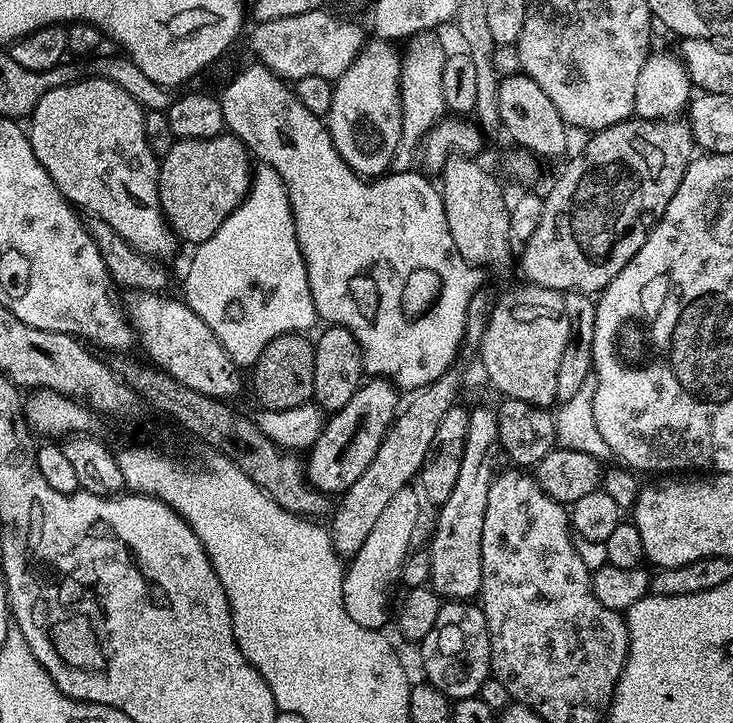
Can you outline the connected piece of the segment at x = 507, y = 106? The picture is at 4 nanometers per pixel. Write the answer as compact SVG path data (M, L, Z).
M517 74L505 76L498 86L498 114L500 115L500 127L513 140L513 145L529 151L537 158L552 160L560 156L568 148L569 125L564 123L562 114L558 114L558 106L546 98L546 93L538 82L534 82L530 76Z

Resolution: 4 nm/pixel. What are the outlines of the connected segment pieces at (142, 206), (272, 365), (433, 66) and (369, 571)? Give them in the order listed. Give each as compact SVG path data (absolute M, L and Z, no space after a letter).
M93 76L86 80L80 80L77 84L58 86L54 90L42 94L38 106L32 111L30 117L32 128L29 127L27 129L28 140L32 144L32 149L40 165L48 171L50 178L58 186L58 190L72 205L77 209L83 210L89 217L96 217L108 222L114 230L118 230L118 234L122 234L122 238L126 238L126 242L130 242L130 246L134 246L134 250L138 250L142 254L153 258L165 258L164 256L170 255L175 250L176 244L178 245L178 237L173 232L172 225L164 217L164 211L160 209L160 160L152 153L150 146L146 142L144 113L145 109L141 107L141 104L126 91L122 90L121 86L116 85L110 80L103 80L101 76Z
M299 332L274 338L256 359L252 372L252 388L264 410L290 410L312 400L314 390L314 358L316 349L311 339Z
M435 31L418 32L407 41L408 49L402 52L400 62L400 101L402 102L402 134L400 149L396 152L395 167L408 170L413 167L412 151L421 147L429 130L440 123L445 115L442 98L442 66L446 49L442 41L436 37Z
M408 485L398 490L387 502L381 517L374 522L369 537L363 542L345 567L343 578L343 605L358 626L379 631L388 620L388 606L401 570L407 563L412 538L422 514L424 502L417 487Z

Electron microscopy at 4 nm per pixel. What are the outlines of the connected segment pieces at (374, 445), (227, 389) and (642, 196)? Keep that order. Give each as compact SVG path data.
M372 378L361 383L360 389L342 406L342 410L331 413L327 417L322 434L306 452L306 471L308 483L325 494L343 494L362 474L366 466L378 454L378 446L382 446L389 426L398 415L401 407L401 393L395 384L383 378Z
M132 292L126 300L126 319L138 344L144 347L157 368L161 368L170 378L182 382L190 390L198 390L198 394L206 394L215 400L231 401L232 396L240 392L240 376L237 365L226 354L222 342L214 338L214 330L190 310L183 299L171 300L168 294L158 292Z
M629 118L609 128L593 131L589 136L592 137L589 138L588 145L565 166L564 173L553 182L548 196L545 195L543 197L544 205L542 206L542 218L538 221L538 230L534 230L534 234L530 234L530 238L523 241L522 244L524 253L520 256L520 272L524 276L521 277L525 281L537 284L543 288L549 288L561 294L575 291L599 294L603 292L604 287L611 280L618 278L618 270L622 270L622 266L626 266L626 262L630 262L630 258L634 258L634 254L638 254L638 250L642 250L642 242L646 242L648 232L656 225L656 221L662 218L670 198L674 198L674 190L678 190L678 186L686 174L689 160L693 159L694 156L692 128L680 118L670 120Z

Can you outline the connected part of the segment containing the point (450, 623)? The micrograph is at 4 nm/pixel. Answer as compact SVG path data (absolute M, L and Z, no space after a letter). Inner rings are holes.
M466 600L441 603L434 626L419 642L420 660L424 663L423 679L455 702L479 696L482 682L490 679L492 651L483 607Z

